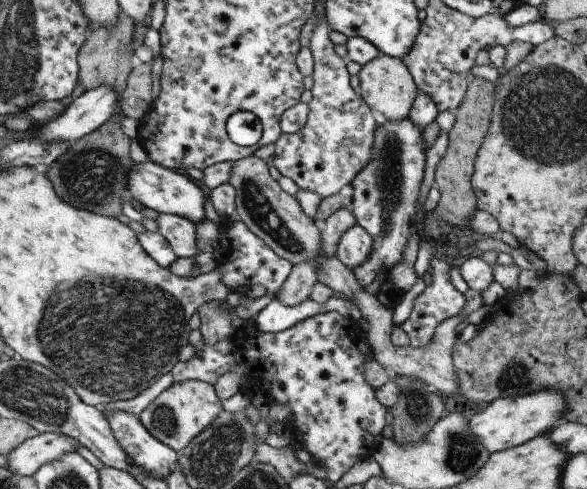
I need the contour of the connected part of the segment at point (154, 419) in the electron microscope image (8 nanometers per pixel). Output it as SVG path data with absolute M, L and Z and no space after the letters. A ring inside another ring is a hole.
M194 379L180 384L172 383L139 414L140 420L152 436L181 453L223 412L222 399L216 394L213 385Z

